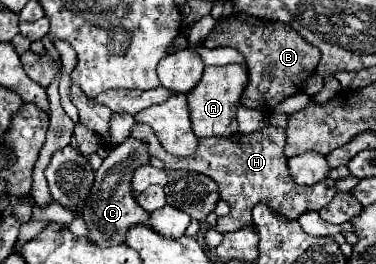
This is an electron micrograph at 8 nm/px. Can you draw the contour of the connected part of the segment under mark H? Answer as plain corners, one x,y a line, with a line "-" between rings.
134,124
132,134
134,138
146,140
150,154
156,156
158,160
164,162
166,168
184,168
184,170
196,170
206,176
210,176
218,188
220,188
220,198
230,204
230,214
220,216
216,222
218,232
232,232
238,230
246,224
252,222
252,208
258,202
268,204
272,210
296,220
300,214
308,210
320,210
324,208
336,194
336,182
326,178
318,184
310,186
298,186
290,172
288,172
288,158
284,156
286,148
286,130
284,128
262,128
252,134
236,134
232,138
202,138
198,142
198,148
192,156
186,158
176,158
172,154
166,154
166,150
160,146
158,138
154,136
152,128
146,124

